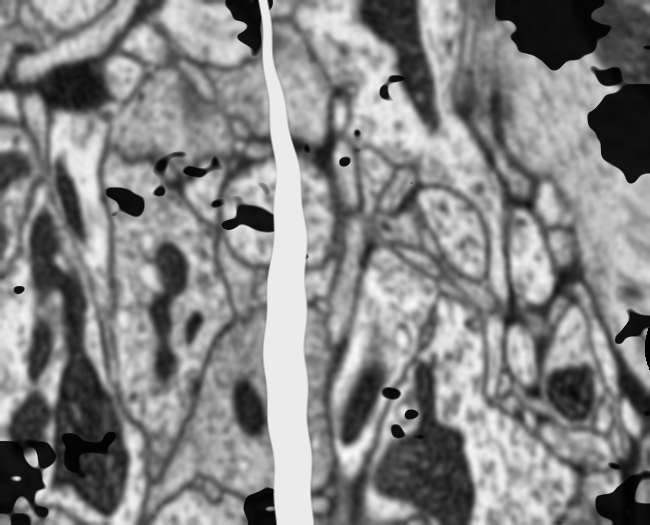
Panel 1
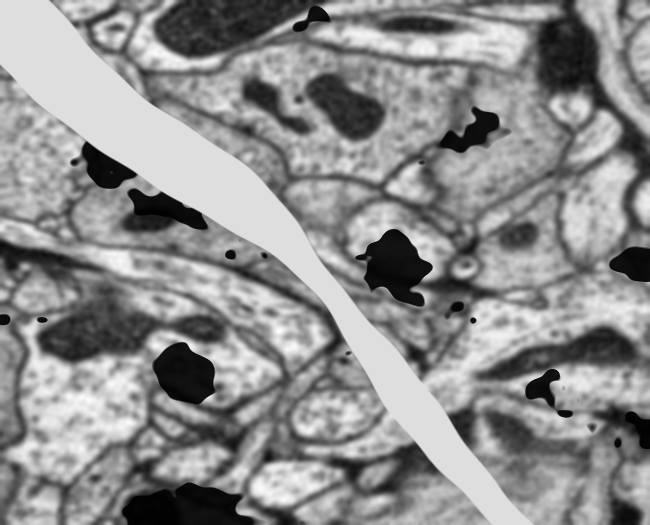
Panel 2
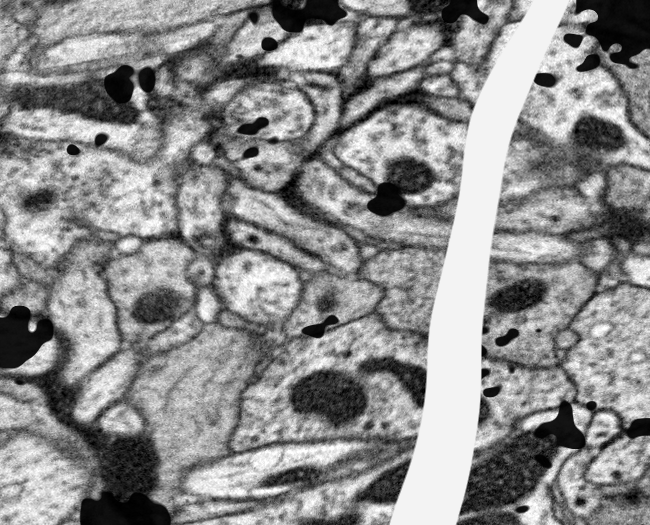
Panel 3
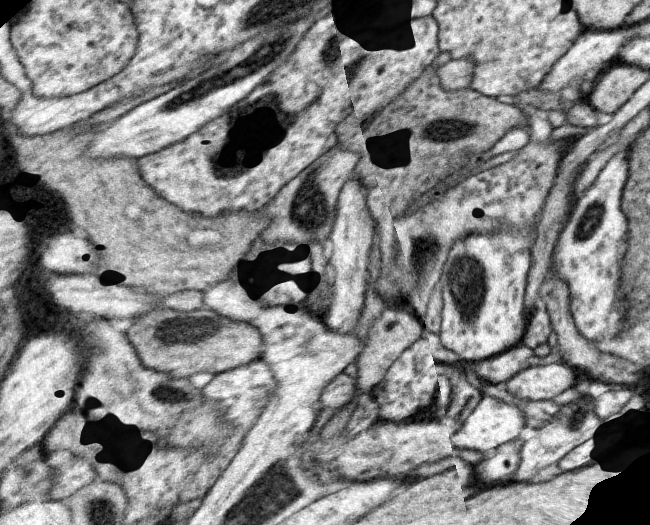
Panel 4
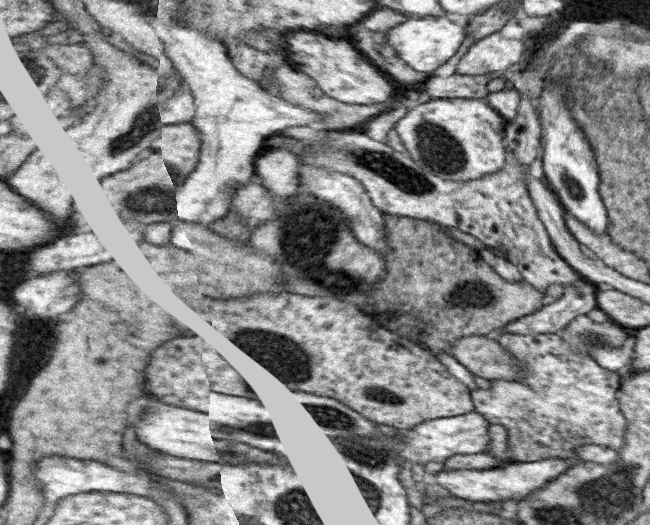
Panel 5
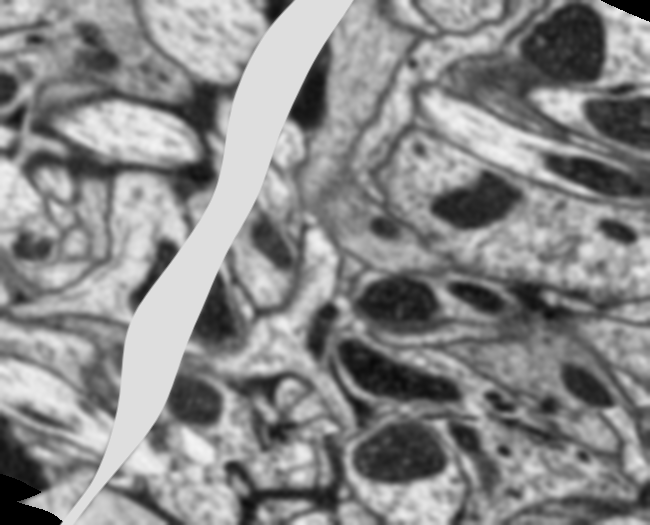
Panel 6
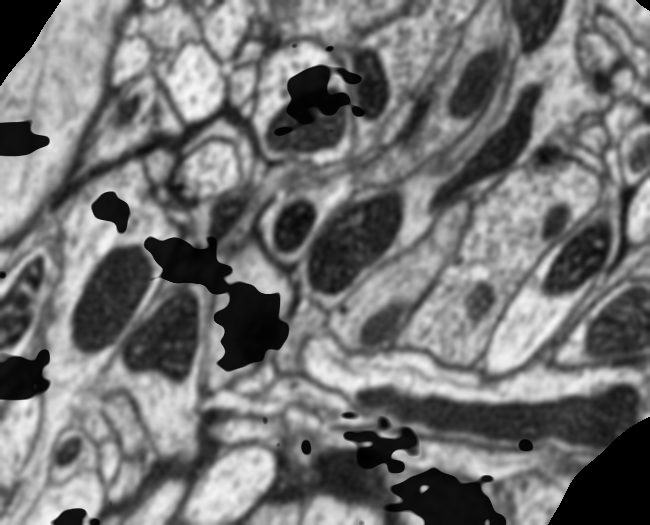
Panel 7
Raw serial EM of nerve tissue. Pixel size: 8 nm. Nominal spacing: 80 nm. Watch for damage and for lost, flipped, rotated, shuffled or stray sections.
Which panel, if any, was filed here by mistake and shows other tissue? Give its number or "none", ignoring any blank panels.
none

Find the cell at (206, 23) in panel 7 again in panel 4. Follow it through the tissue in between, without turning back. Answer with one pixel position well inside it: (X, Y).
(544, 382)

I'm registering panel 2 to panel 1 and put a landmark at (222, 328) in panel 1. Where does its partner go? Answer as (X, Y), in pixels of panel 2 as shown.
(292, 160)

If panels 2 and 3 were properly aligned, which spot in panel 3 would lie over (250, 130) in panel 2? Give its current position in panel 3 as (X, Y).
(418, 343)

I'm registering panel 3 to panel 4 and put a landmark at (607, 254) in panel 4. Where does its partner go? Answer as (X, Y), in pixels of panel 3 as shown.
(594, 89)

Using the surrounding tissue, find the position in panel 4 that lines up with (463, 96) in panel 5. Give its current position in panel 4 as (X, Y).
(510, 355)

